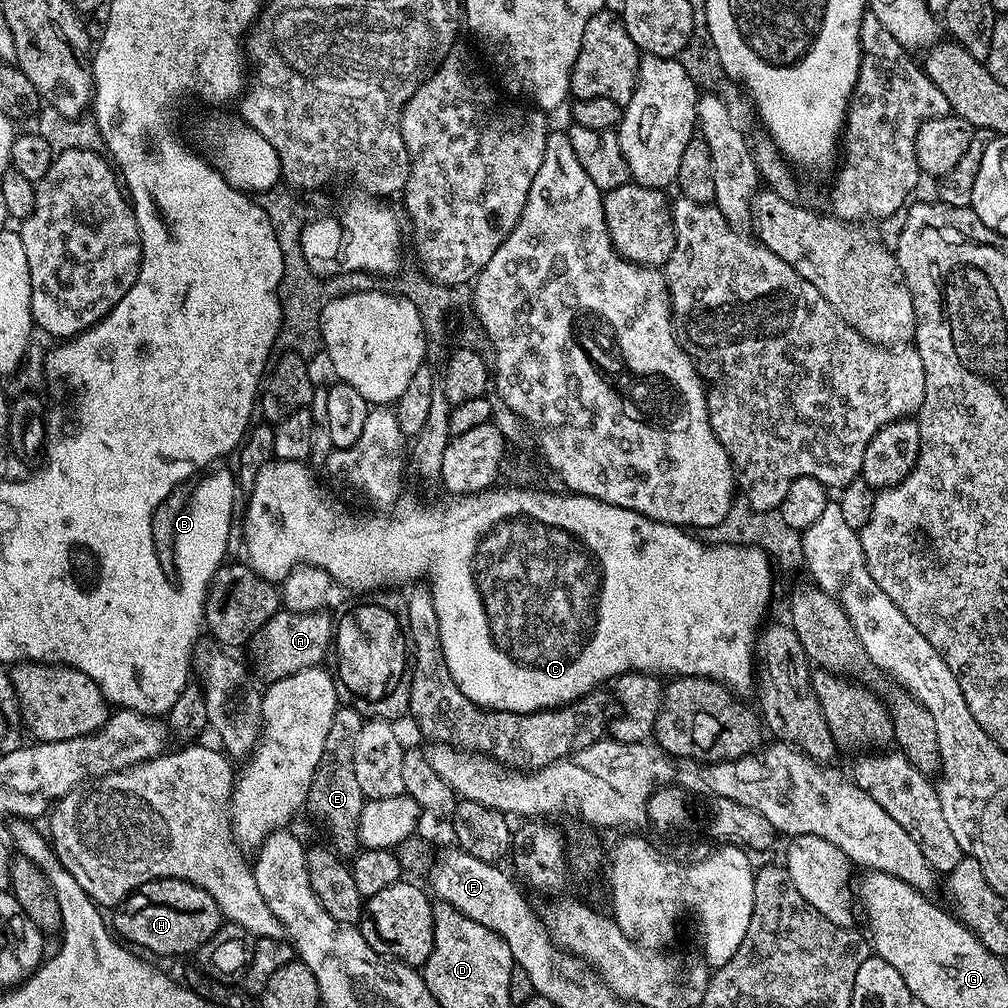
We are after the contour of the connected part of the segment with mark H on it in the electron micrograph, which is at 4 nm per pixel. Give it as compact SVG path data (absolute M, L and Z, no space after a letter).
M135 888L126 897L125 902L126 910L114 910L111 913L110 924L121 941L127 942L137 949L145 948L158 955L181 958L187 952L195 953L216 933L216 931L210 930L210 920L206 916L204 908L202 910L184 910L184 908L176 908L166 902L154 902L140 888Z

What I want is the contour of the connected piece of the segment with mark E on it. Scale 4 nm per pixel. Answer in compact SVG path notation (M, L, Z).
M354 706L337 707L334 722L326 733L326 743L322 749L322 762L314 774L314 782L308 791L307 807L324 823L328 831L331 847L341 857L351 858L361 847L359 840L359 818L365 804L362 786L354 774L354 745L358 742L358 730L362 730L365 718Z

